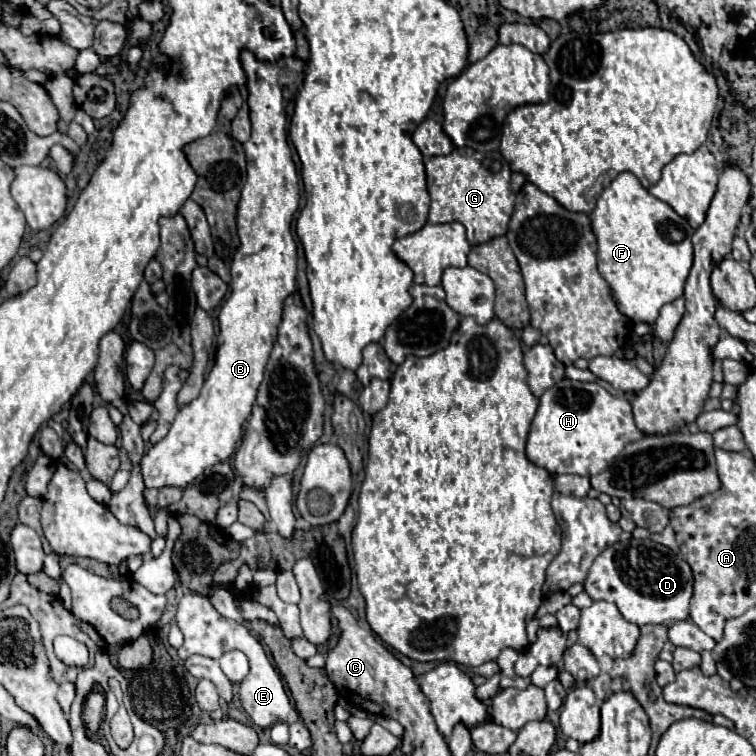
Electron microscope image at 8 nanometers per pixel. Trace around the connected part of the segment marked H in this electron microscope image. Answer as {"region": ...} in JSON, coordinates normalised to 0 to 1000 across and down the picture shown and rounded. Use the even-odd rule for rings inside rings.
{"region":[[[743,501],[714,525],[714,538],[696,586],[696,602],[706,615],[725,620],[730,628],[762,626],[780,631],[799,623],[831,586],[847,578],[849,573],[839,562],[828,528],[812,525],[791,507]]]}

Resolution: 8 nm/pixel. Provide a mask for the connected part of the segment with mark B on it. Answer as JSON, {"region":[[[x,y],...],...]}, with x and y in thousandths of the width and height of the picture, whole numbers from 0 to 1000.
{"region":[[[320,67],[317,73],[320,89],[328,102],[328,142],[331,142],[331,157],[333,157],[333,181],[323,189],[325,210],[328,210],[328,234],[320,250],[320,261],[315,269],[315,313],[317,327],[307,343],[304,361],[304,393],[296,398],[291,417],[288,417],[288,464],[286,478],[280,483],[278,496],[270,504],[270,512],[265,522],[241,536],[222,575],[212,581],[190,604],[188,604],[188,631],[193,644],[238,644],[243,647],[249,639],[254,639],[267,623],[283,612],[299,610],[310,602],[317,581],[320,581],[320,562],[331,552],[333,536],[339,530],[341,512],[349,501],[349,485],[354,480],[360,456],[365,451],[365,440],[373,425],[373,403],[378,390],[392,385],[392,321],[386,316],[384,295],[389,287],[389,279],[394,276],[394,229],[392,218],[386,213],[386,202],[381,194],[378,181],[378,139],[386,131],[389,120],[399,112],[402,104],[402,83],[394,75],[376,75],[370,81],[354,83],[341,81],[331,67]]]}

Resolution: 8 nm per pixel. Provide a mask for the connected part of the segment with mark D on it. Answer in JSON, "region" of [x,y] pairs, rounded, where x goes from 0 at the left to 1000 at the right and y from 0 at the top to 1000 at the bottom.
{"region":[[[833,713],[802,724],[783,745],[772,769],[772,782],[783,792],[815,798],[828,821],[841,827],[892,824],[910,819],[910,798],[915,790],[913,747],[878,721],[860,713]]]}

